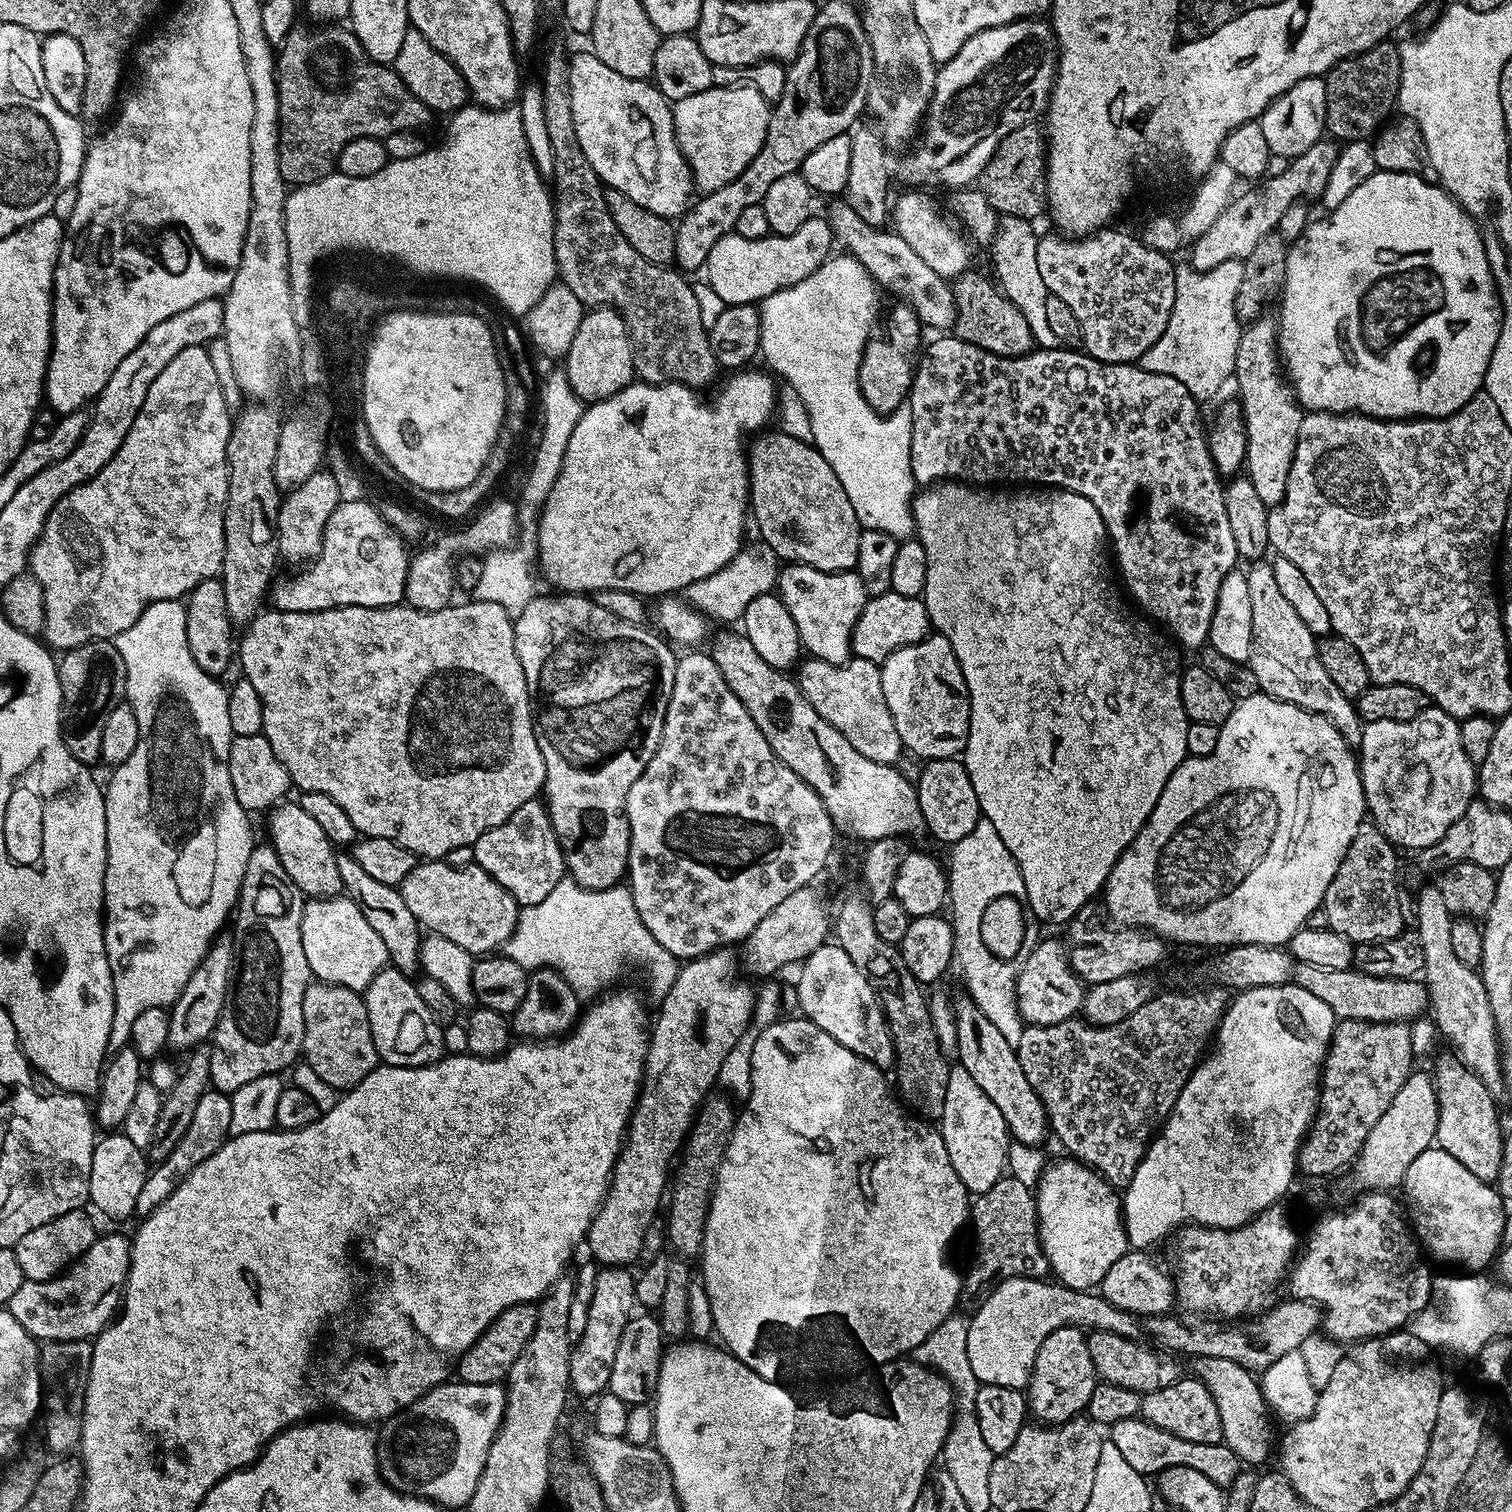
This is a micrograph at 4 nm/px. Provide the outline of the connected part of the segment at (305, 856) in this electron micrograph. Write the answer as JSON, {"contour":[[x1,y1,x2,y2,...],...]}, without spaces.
{"contour":[[281,802,267,813,268,836,272,849,282,862,282,870,290,874,294,886,298,886,305,897,339,896,342,892,342,878,338,878,337,849,318,827,318,822,302,810,299,802]]}

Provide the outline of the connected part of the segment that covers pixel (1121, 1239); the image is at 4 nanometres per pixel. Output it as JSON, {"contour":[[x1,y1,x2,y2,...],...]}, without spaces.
{"contour":[[1075,1158,1052,1160,1040,1175,1039,1183,1034,1188,1036,1197,1036,1227,1040,1230,1040,1245,1044,1257,1048,1260,1051,1275,1065,1288,1079,1292,1095,1289,1106,1278,1106,1270,1130,1251,1128,1235,1124,1229,1122,1200,1117,1189,1113,1188,1103,1176,1080,1163]]}

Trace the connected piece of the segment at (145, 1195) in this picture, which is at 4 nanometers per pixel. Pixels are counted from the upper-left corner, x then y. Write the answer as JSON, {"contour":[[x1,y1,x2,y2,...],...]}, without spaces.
{"contour":[[215,1090,206,1091,202,1094,202,1098,198,1098,198,1106,194,1106,194,1118,190,1118,190,1126,187,1127,186,1134,182,1134,178,1146,174,1146,174,1150,170,1150,168,1157,159,1161,145,1178,135,1208,137,1217,146,1217,155,1208,162,1206,162,1202,166,1202,166,1198,174,1194,176,1185,181,1180,185,1180,198,1165,206,1162,206,1158,213,1156,225,1140,229,1139,231,1102,229,1093]]}

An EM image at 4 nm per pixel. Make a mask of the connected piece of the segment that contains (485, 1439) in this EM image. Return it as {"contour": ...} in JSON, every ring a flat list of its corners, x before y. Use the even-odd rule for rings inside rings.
{"contour":[[445,1382,438,1385,437,1388,432,1388,425,1394,420,1400,415,1400,409,1408,404,1409,403,1412,392,1417,383,1425,384,1433,379,1433,376,1442,376,1465,380,1467,380,1477,385,1480,391,1488,396,1492,402,1492,406,1496,419,1496,423,1499,432,1501,432,1494,438,1494,435,1498,440,1498,440,1503,448,1502,448,1510,463,1509,466,1506,466,1498,471,1498,474,1494,474,1490,478,1486,478,1478,482,1478,482,1470,486,1466,486,1456,490,1450,492,1443,494,1442,498,1430,500,1429,500,1423,504,1417,504,1411,506,1410,506,1402,508,1401,508,1393,503,1383,498,1384,465,1384,463,1382],[454,1448,458,1448,458,1454,456,1454,456,1460,452,1464,452,1468,442,1476,438,1478,436,1484,432,1484,432,1474,436,1474,446,1462,448,1462,448,1456,450,1452,454,1452]]}

